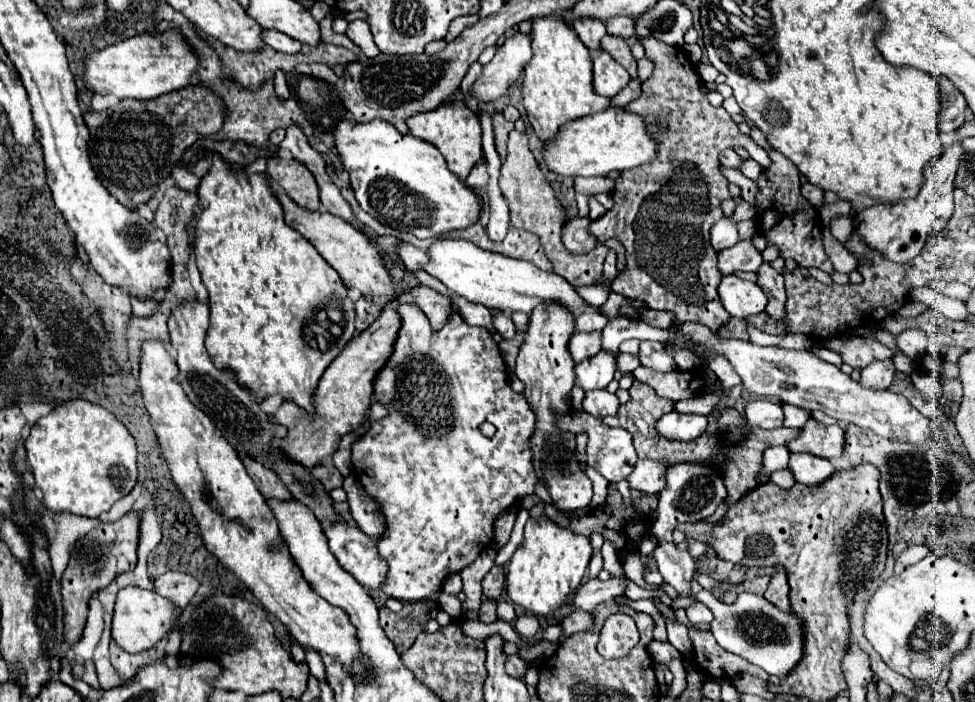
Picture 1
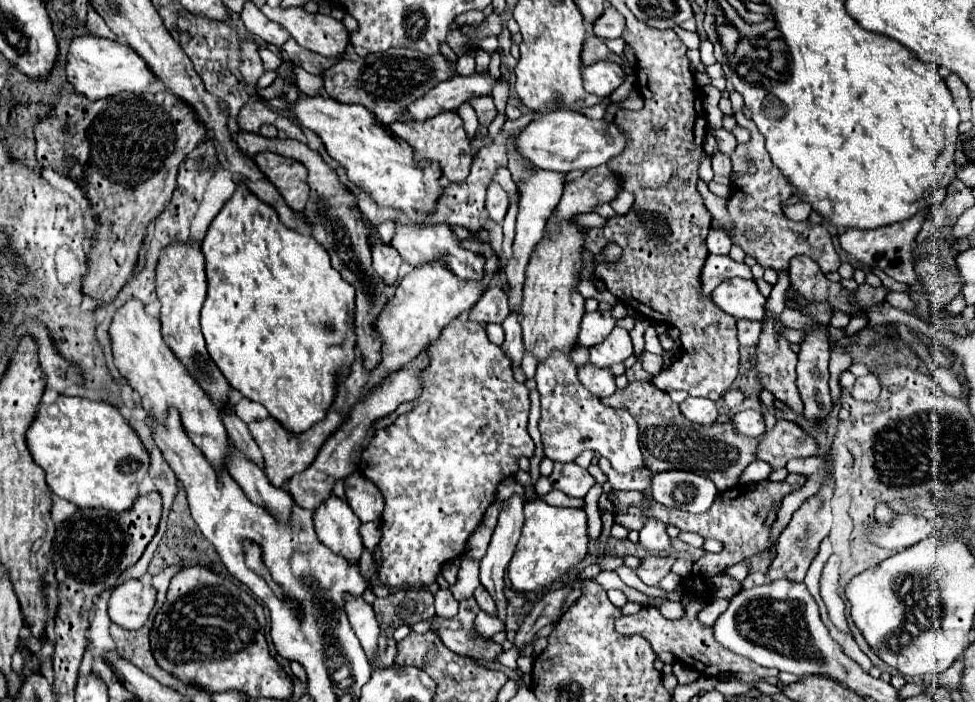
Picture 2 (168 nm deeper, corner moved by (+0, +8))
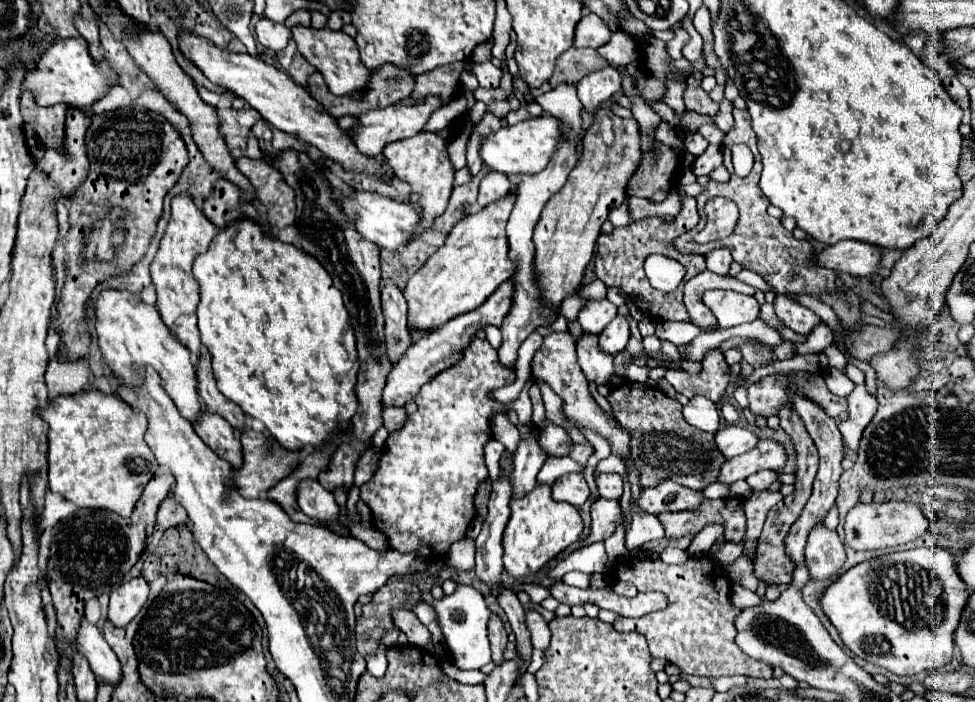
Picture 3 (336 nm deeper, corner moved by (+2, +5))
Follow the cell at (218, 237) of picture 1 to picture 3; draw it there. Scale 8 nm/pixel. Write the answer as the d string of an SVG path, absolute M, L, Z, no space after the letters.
M239 218L239 220L235 220L229 226L219 230L219 234L213 238L207 252L197 254L195 264L193 264L193 272L195 272L195 276L201 284L201 302L199 302L199 308L197 308L201 342L211 352L213 372L215 372L215 380L219 384L219 390L223 390L223 394L227 398L237 402L243 408L245 414L261 420L265 424L265 428L271 432L271 436L285 450L301 450L307 444L323 446L323 440L327 442L327 438L331 434L335 434L335 430L339 430L337 422L339 422L341 428L347 428L351 416L357 410L357 398L355 398L353 388L355 388L355 380L357 380L359 358L357 358L357 350L355 350L355 334L353 334L353 328L351 328L351 318L349 318L349 312L343 304L341 292L333 286L331 276L319 264L319 260L315 260L315 256L299 250L293 244L285 244L279 238L275 238L271 234L265 234L257 222L253 222L249 218Z

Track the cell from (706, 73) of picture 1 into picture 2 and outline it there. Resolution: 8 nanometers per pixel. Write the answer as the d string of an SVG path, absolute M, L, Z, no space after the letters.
M708 38L701 40L699 51L701 62L705 67L708 67L717 62L714 56L713 45Z

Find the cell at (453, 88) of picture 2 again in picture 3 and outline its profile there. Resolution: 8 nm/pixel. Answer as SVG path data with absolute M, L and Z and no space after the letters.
M427 96L427 98L419 98L419 100L415 100L415 98L405 98L403 102L397 102L395 106L387 106L387 108L383 108L383 110L371 110L371 112L367 112L367 114L361 114L359 120L361 120L363 126L361 126L359 130L349 130L349 134L353 136L357 148L359 148L363 154L367 154L367 156L377 156L377 154L383 152L383 146L385 146L385 144L395 142L395 140L401 140L401 138L409 138L409 136L413 136L413 134L419 134L419 132L425 128L429 116L431 116L437 108L441 108L441 104L443 104L443 102L441 102L439 96Z

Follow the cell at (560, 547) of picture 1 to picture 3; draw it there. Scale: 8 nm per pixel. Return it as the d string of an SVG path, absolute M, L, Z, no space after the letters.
M537 484L525 498L511 502L511 518L503 534L503 564L509 576L527 578L543 570L565 548L579 542L583 534L583 520L575 506L553 500L551 488Z

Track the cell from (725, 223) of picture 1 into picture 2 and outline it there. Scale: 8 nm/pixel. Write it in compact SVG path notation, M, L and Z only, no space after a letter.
M709 231L707 247L709 247L709 253L713 253L713 255L729 255L731 239L725 231Z

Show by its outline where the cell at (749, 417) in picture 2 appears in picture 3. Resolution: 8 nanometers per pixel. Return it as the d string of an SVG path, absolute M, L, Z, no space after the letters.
M729 424L727 428L723 428L715 434L715 442L717 442L717 446L725 458L735 458L739 454L749 452L753 446L757 446L759 438L747 426Z

